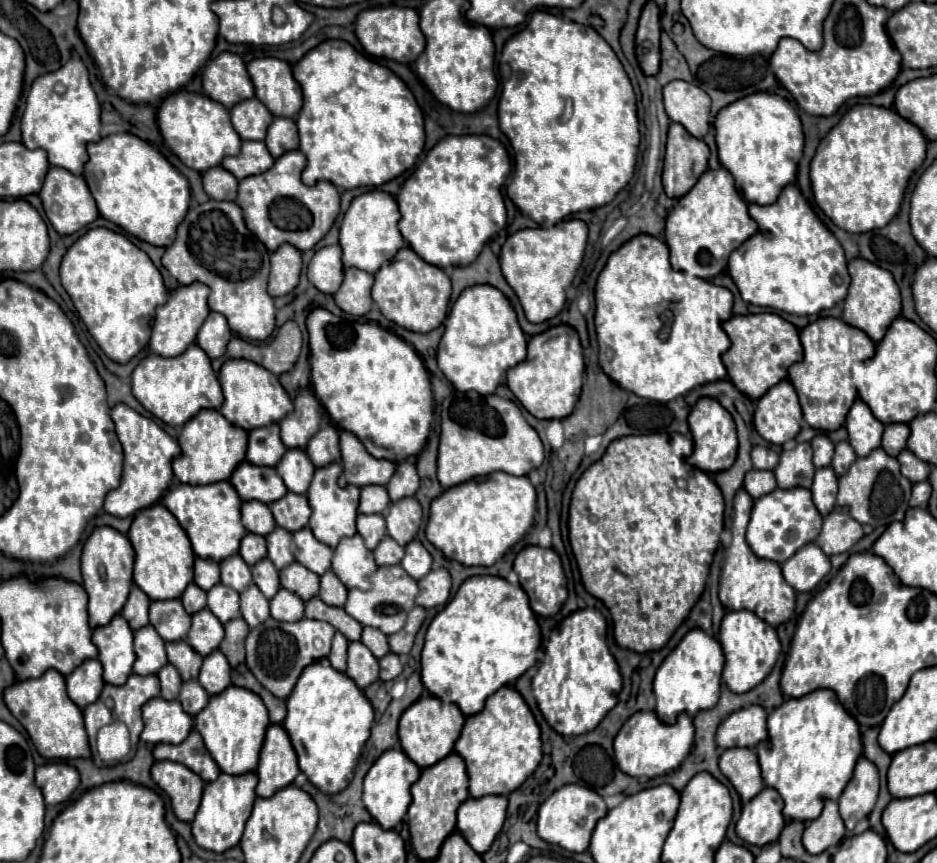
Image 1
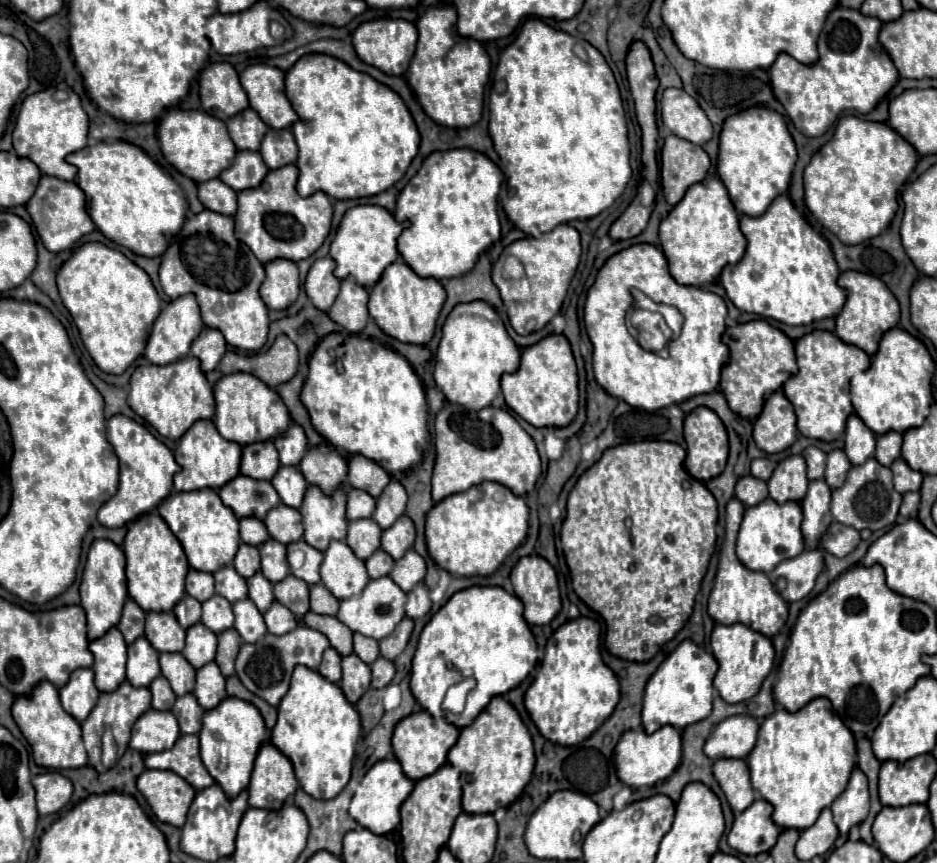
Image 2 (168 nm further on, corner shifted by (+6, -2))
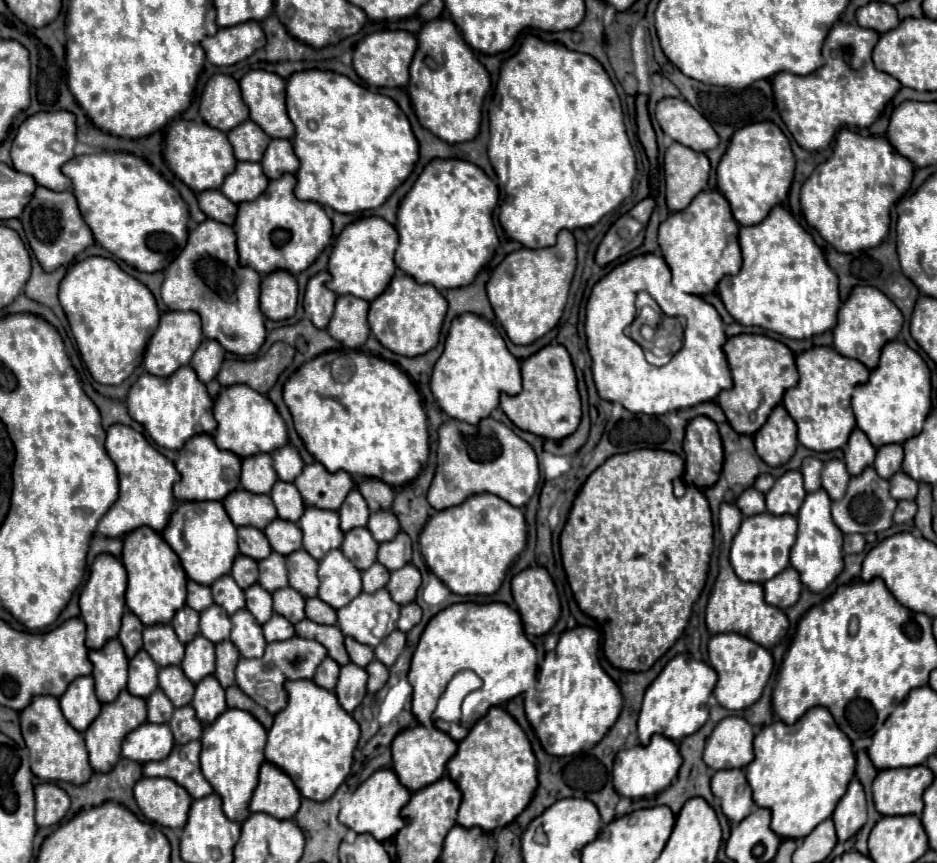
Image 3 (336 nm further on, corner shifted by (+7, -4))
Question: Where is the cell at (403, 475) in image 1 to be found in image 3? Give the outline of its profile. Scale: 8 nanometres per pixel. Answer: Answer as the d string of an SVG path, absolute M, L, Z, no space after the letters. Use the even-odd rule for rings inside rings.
M380 509L370 515L368 529L378 543L384 543L384 541L390 541L400 531L400 523L396 521L396 515L392 513L392 509Z

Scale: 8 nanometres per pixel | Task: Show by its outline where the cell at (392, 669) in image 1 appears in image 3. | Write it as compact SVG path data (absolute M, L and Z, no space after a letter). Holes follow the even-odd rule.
M372 661L366 667L366 671L370 675L370 679L368 679L368 693L380 691L386 685L386 681L388 681L388 669L386 669L386 665L380 663L380 661Z

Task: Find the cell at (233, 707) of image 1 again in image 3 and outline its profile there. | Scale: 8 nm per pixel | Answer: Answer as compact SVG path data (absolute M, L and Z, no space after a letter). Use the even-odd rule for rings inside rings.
M226 709L216 721L204 725L202 733L202 773L214 791L222 797L224 813L228 819L244 821L248 817L248 797L252 797L252 789L256 787L256 777L264 759L266 745L266 729L252 717L252 713L242 709Z

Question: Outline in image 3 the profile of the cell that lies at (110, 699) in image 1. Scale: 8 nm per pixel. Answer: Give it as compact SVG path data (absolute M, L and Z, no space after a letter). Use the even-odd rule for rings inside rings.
M126 689L120 691L120 695L118 695L116 701L102 705L102 711L96 717L96 721L92 721L92 725L84 731L86 747L88 747L88 753L90 753L90 765L92 765L94 771L108 773L116 765L116 761L120 759L120 747L122 747L124 737L132 729L136 729L138 725L142 725L146 721L146 715L148 715L146 701L142 697L136 697L136 695L128 693Z

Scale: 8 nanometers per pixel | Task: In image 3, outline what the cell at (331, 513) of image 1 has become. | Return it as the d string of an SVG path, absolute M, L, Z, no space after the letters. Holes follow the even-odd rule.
M306 507L298 525L304 535L302 547L318 561L330 549L338 549L342 545L344 533L340 529L340 517L336 511Z

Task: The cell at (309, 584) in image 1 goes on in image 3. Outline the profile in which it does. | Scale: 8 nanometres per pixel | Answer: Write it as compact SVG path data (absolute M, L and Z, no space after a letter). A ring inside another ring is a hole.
M284 587L284 589L274 591L272 597L274 597L274 611L280 613L282 617L286 617L288 621L292 621L294 625L306 617L304 615L304 597L296 589Z

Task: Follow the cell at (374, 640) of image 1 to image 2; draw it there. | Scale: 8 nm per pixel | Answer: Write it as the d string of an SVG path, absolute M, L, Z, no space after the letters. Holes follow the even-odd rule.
M361 633L353 635L353 647L355 647L355 655L367 665L371 665L379 657L379 643Z

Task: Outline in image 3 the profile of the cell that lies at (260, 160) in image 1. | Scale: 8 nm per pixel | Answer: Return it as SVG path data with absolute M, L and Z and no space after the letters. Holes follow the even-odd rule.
M240 161L234 173L230 173L224 179L220 191L232 203L240 203L240 201L254 201L256 197L260 197L260 193L264 193L266 187L268 187L268 177L264 175L260 163Z

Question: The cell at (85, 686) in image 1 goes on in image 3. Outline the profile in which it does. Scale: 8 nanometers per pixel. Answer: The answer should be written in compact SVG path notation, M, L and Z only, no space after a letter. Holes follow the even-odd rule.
M90 675L76 677L68 685L66 693L60 697L60 709L76 731L82 733L88 729L88 725L96 719L96 713L100 713L100 701L96 697Z

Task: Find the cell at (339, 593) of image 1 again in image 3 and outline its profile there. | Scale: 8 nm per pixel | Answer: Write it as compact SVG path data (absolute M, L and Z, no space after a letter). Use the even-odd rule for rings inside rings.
M318 597L306 599L306 617L314 623L326 623L326 625L336 623L336 611Z

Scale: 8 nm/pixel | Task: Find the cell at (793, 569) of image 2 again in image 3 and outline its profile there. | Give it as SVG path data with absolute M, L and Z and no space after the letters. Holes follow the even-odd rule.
M786 567L782 573L772 577L764 583L764 595L770 605L776 605L778 609L792 607L802 593L802 581L800 573L792 567Z

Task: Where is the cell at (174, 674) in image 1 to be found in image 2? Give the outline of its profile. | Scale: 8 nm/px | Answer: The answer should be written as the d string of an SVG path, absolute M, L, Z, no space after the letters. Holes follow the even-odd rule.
M157 677L151 685L149 685L149 691L153 695L153 701L151 701L151 707L155 711L171 711L173 707L173 699L175 699L175 693L169 685L169 681L165 677Z

